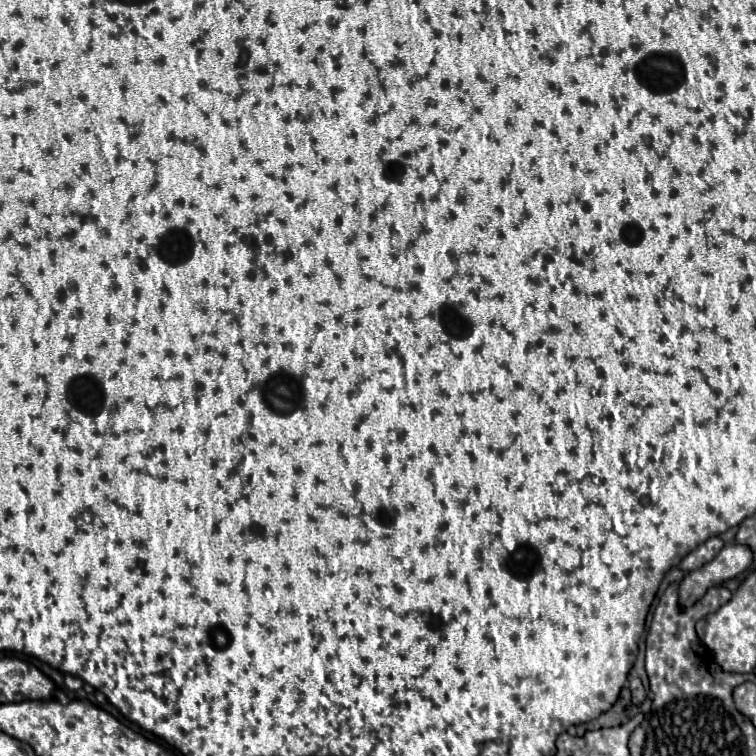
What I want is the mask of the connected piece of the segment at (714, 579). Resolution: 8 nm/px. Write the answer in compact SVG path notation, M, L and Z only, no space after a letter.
M740 543L726 545L708 565L690 571L682 579L680 605L682 607L694 605L706 593L706 589L720 585L728 579L734 579L736 575L746 571L750 563L752 563L752 549L748 549L748 545L740 545Z

